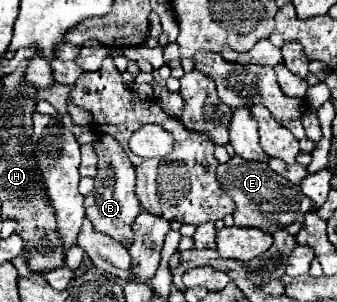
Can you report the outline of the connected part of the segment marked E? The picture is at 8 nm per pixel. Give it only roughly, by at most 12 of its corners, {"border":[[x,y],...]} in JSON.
{"border":[[233,159],[217,179],[235,225],[297,235],[313,201],[267,163]]}

